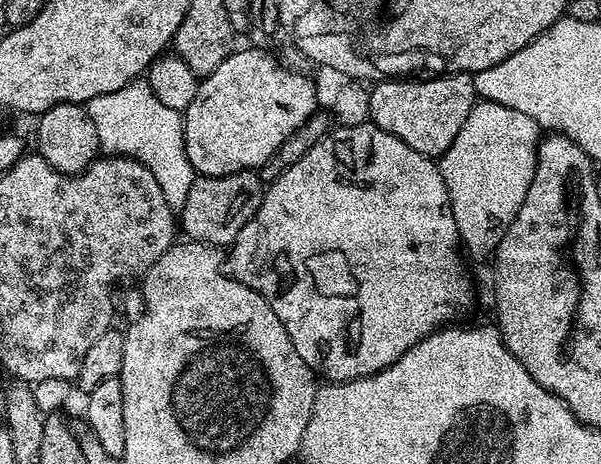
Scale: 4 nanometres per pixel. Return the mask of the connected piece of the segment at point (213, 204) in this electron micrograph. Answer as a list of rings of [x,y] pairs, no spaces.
[[[257,171],[233,172],[223,176],[198,176],[192,190],[188,190],[188,198],[184,198],[184,206],[180,213],[180,228],[187,232],[191,241],[211,246],[229,246],[244,230],[244,226],[256,214],[264,195],[264,185]]]

